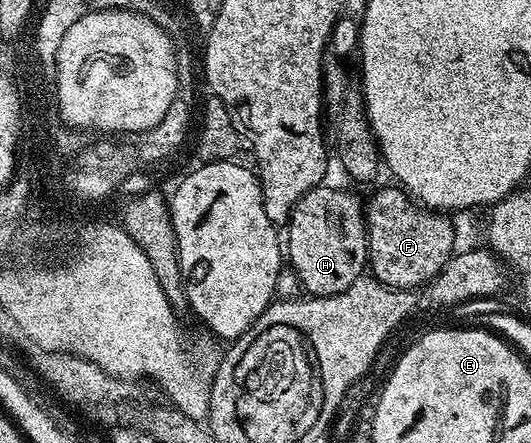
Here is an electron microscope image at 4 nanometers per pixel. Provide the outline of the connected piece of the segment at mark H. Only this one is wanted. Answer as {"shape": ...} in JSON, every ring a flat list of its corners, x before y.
{"shape":[[320,186,297,202,285,225,285,256,304,293,311,296,341,294,364,275,367,263,365,204,351,192]]}

